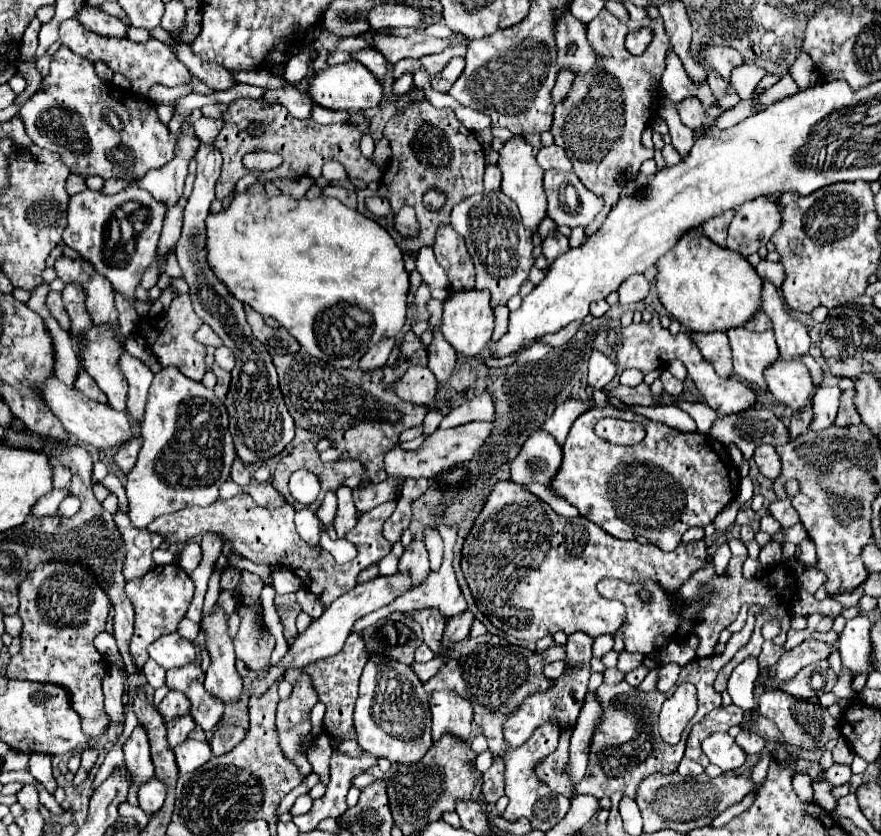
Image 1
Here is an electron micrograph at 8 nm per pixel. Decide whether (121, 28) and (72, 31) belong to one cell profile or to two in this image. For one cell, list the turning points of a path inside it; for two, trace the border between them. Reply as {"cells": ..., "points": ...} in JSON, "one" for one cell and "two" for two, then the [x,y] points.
{"cells":"two","points":[[76,17],[80,21],[80,24],[85,25],[85,27],[87,27],[88,30],[98,33],[103,37],[127,38]]}

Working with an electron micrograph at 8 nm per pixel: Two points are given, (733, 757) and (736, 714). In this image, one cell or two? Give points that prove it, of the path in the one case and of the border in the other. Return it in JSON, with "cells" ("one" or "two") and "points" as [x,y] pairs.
{"cells":"two","points":[[710,763],[708,757],[704,756],[701,743],[707,737],[713,735],[713,733],[728,732]]}

